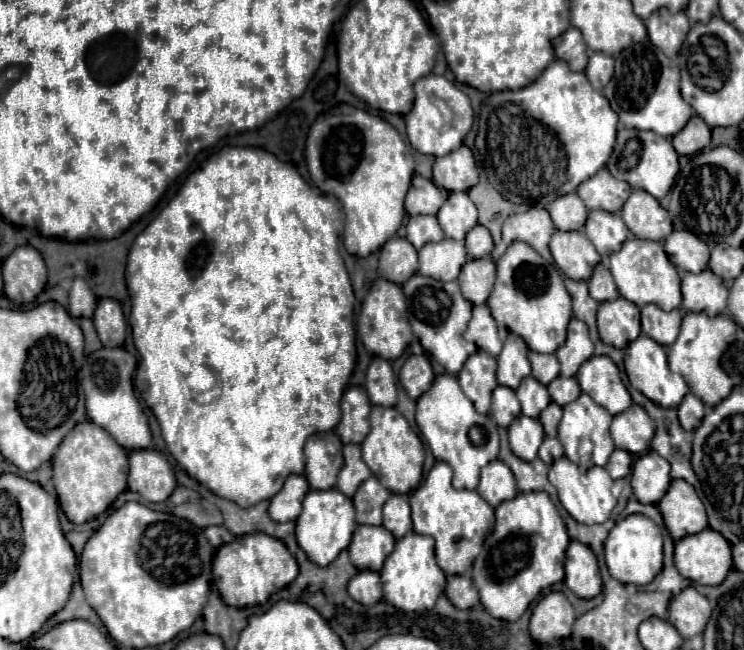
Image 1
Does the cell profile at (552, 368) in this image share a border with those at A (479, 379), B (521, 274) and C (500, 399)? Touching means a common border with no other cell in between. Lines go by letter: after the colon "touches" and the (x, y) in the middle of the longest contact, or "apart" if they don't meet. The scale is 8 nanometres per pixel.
A: apart
B: touches (542, 352)
C: apart

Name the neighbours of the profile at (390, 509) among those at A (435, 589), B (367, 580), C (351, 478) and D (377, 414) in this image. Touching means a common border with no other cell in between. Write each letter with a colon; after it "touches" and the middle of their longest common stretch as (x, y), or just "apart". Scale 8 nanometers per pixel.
A: touches (404, 535)
B: apart
C: apart
D: touches (400, 492)

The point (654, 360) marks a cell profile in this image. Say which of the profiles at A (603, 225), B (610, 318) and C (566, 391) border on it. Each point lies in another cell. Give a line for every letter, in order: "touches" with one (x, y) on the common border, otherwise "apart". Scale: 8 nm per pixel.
A: apart
B: touches (632, 340)
C: apart

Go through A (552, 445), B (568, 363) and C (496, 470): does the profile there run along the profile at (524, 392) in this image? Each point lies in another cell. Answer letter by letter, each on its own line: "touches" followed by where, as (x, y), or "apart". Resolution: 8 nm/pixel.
A: apart
B: apart
C: apart

